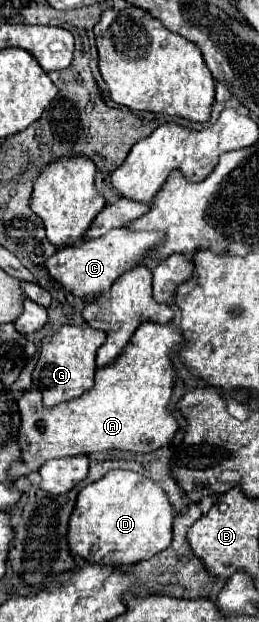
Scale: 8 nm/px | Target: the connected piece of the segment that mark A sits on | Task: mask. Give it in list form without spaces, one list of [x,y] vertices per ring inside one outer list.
[[[143,323],[113,363],[97,367],[93,389],[79,399],[45,409],[39,403],[41,393],[27,389],[17,401],[21,413],[17,443],[27,473],[39,471],[45,461],[55,457],[89,455],[109,449],[151,453],[169,443],[177,431],[177,423],[167,411],[175,379],[171,353],[181,347],[183,337],[173,329],[173,323]]]

